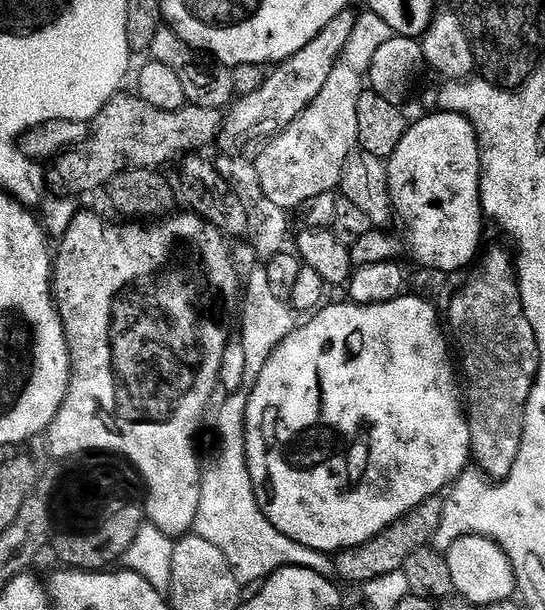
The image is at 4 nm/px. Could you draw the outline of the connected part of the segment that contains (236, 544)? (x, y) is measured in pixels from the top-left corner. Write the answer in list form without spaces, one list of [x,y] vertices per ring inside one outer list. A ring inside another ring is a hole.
[[[231,398],[223,403],[219,410],[217,418],[217,432],[221,444],[219,458],[217,464],[202,475],[200,502],[193,525],[194,533],[212,545],[217,545],[223,556],[233,560],[239,556],[239,562],[243,556],[243,568],[237,570],[235,576],[248,586],[256,585],[260,580],[266,579],[271,572],[291,565],[313,569],[320,576],[332,577],[336,573],[336,563],[328,553],[317,552],[313,548],[304,547],[294,540],[287,539],[271,526],[262,511],[245,457],[245,405],[244,401],[239,402]],[[247,541],[251,541],[253,546],[247,546]],[[259,554],[262,554],[263,560],[257,560]]]

